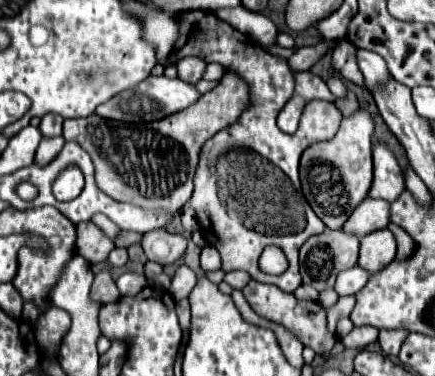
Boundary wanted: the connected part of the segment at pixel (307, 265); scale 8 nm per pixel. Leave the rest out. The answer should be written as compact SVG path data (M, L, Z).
M325 229L319 235L309 237L301 251L299 251L299 265L301 265L301 275L303 275L303 283L315 287L317 291L327 291L335 287L335 277L349 269L355 267L359 259L359 237L347 233L347 231L333 231L333 229Z

